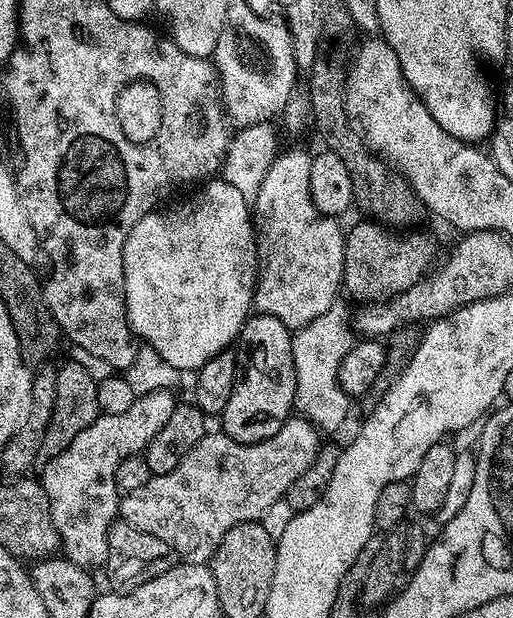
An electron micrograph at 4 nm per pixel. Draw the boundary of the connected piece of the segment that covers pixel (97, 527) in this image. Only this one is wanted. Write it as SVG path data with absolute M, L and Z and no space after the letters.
M158 390L139 394L135 397L132 408L128 412L116 412L115 414L99 413L97 420L88 424L60 456L56 456L51 462L41 467L40 481L44 492L48 496L48 504L52 512L52 524L56 524L58 541L61 553L72 564L82 567L83 570L91 572L96 568L105 567L108 560L108 532L110 526L120 514L120 491L116 484L116 468L120 468L120 460L124 460L130 454L141 455L146 449L146 445L168 424L169 417L172 416L176 399L170 390Z

